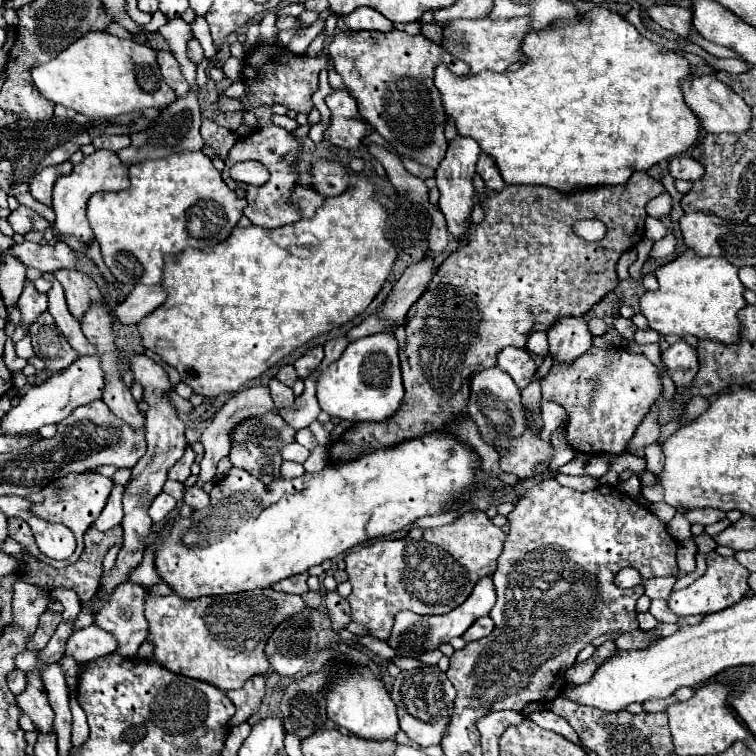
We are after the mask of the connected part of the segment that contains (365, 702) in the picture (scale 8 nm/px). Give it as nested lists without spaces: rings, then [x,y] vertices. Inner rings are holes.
[[[358,669],[358,671],[338,671],[334,683],[330,685],[328,693],[328,705],[326,705],[328,717],[338,725],[348,729],[352,735],[368,739],[368,741],[386,741],[396,739],[398,717],[394,701],[390,699],[388,691],[384,689],[382,681],[376,681],[372,673]]]

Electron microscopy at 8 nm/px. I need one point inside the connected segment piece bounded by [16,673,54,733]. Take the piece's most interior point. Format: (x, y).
(33, 701)

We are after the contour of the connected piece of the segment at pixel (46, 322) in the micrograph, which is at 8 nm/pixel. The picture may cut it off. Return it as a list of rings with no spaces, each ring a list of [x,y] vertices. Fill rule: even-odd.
[[[44,311],[30,325],[28,335],[32,339],[36,357],[40,357],[46,363],[46,369],[50,371],[64,371],[78,359],[78,353],[70,347],[66,337],[56,329],[52,315],[48,311]]]

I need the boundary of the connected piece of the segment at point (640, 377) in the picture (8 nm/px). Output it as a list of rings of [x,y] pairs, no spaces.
[[[590,347],[588,353],[584,353],[580,359],[574,359],[572,363],[554,361],[548,375],[542,379],[542,401],[554,401],[566,409],[566,441],[574,451],[582,453],[624,453],[636,427],[648,413],[648,407],[660,399],[660,393],[662,383],[656,367],[642,353],[628,353],[624,347]]]

